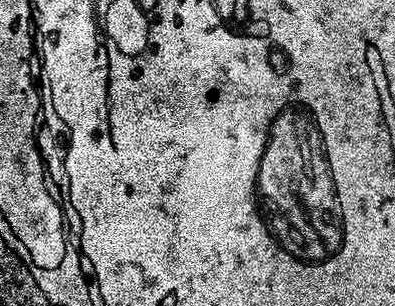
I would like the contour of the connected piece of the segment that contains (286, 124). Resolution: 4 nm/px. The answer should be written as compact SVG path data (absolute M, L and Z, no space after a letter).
M294 104L278 114L261 153L257 192L264 217L280 246L301 262L326 262L347 240L345 206L331 201L335 176L328 150L317 113Z

